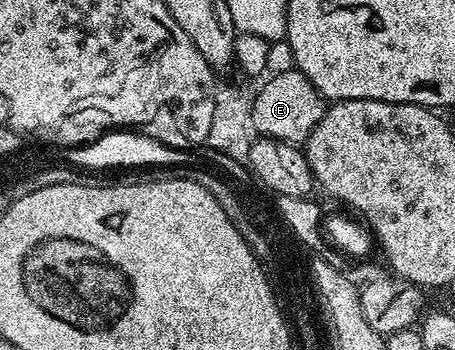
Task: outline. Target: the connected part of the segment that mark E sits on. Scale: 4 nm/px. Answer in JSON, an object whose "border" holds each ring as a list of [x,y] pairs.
{"border":[[[295,69],[269,74],[264,81],[260,92],[252,95],[254,129],[257,136],[295,145],[307,144],[310,133],[314,133],[314,125],[318,125],[318,121],[322,121],[324,116],[324,96],[318,93],[318,89],[314,89],[314,85],[310,85],[303,73]]]}

